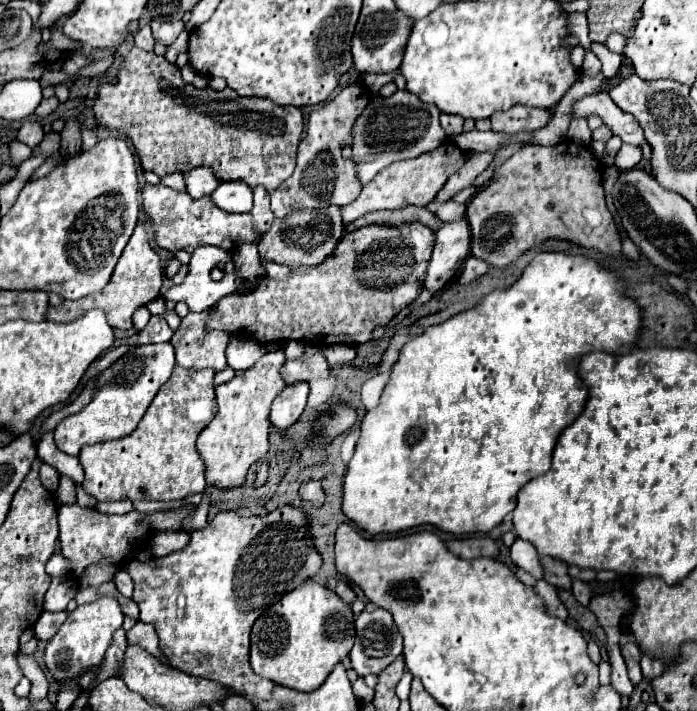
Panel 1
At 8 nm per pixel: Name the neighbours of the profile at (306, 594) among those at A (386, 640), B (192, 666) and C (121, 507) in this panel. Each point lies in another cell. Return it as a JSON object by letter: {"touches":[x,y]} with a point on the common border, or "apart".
{"A":{"touches":[354,636]},"B":{"touches":[276,602]},"C":"apart"}

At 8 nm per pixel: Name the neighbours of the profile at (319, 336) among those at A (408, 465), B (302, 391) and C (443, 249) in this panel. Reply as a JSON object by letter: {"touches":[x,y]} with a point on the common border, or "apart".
{"A":"apart","B":"apart","C":{"touches":[429,260]}}

